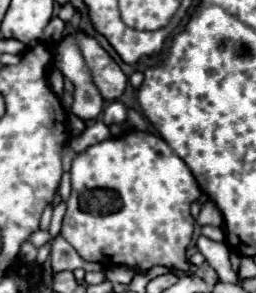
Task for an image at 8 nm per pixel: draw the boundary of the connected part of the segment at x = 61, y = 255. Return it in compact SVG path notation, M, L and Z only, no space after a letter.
M60 234L55 238L55 242L53 242L51 266L53 266L53 275L64 270L74 271L77 268L83 268L86 272L105 270L99 263L84 261L77 252L75 252L74 248L61 238Z

